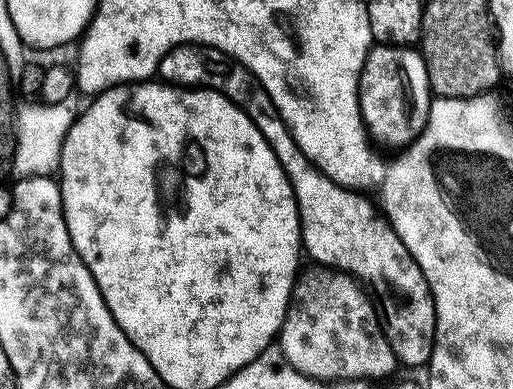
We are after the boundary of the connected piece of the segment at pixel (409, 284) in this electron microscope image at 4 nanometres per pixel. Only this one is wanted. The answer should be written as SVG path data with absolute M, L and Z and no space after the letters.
M178 44L170 48L161 58L157 73L160 81L171 86L178 86L188 90L193 88L208 88L210 92L219 92L229 102L233 102L247 117L261 130L265 142L277 154L277 162L281 162L281 170L291 183L291 189L297 202L299 211L299 231L301 244L307 252L319 264L328 264L331 268L340 268L343 272L352 272L359 280L375 287L374 295L383 299L381 304L381 316L383 332L391 342L391 348L395 351L398 363L407 368L419 368L428 363L431 355L431 347L435 345L435 303L429 290L429 282L425 274L421 274L421 266L409 254L405 242L393 230L393 226L387 221L386 215L377 210L362 195L362 191L345 188L343 185L333 182L319 168L312 164L310 158L299 149L293 134L287 129L287 123L279 117L275 103L269 98L267 91L261 86L261 82L251 73L240 60L234 60L229 54L225 54L216 48L210 48L208 44Z

